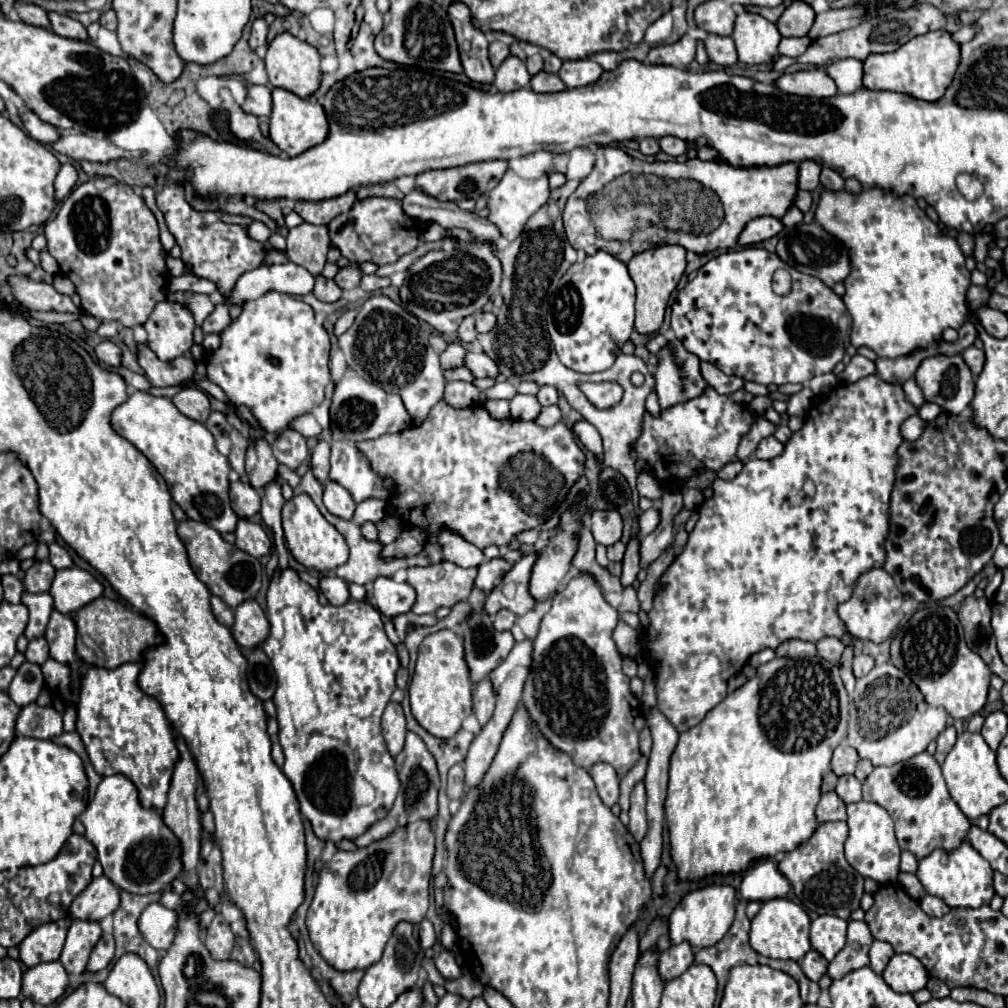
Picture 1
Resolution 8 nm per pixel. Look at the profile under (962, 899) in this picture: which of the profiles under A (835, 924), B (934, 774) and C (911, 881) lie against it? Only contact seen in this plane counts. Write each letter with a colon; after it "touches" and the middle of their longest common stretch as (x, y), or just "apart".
A: apart
B: touches (943, 849)
C: touches (920, 883)

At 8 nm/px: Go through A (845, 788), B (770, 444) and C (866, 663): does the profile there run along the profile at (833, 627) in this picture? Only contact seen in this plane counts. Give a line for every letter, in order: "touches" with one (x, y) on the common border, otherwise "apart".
A: apart
B: touches (772, 458)
C: apart

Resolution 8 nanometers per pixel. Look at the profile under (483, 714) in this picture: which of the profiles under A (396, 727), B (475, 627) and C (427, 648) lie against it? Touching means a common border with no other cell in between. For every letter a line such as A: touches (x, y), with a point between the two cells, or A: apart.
A: apart
B: touches (480, 680)
C: touches (471, 697)

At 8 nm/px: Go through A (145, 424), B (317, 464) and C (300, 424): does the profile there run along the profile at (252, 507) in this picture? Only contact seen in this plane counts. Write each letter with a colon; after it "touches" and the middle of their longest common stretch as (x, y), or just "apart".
A: touches (230, 502)
B: apart
C: apart

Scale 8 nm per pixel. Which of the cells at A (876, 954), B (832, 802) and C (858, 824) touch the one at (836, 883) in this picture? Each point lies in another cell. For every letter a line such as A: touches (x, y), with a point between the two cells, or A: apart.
A: apart
B: touches (832, 821)
C: touches (844, 854)

